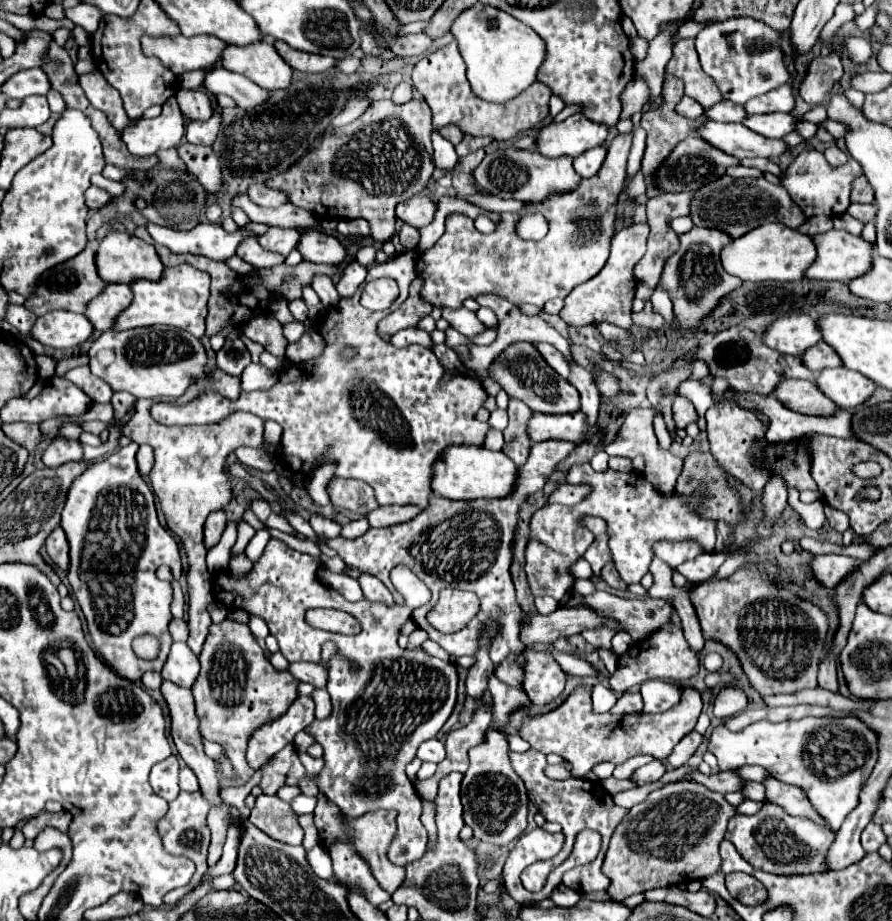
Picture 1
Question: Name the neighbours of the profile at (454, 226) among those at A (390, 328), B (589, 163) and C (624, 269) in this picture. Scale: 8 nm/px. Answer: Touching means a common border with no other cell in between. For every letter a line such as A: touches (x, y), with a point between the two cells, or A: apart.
A: touches (420, 293)
B: touches (599, 169)
C: touches (603, 265)

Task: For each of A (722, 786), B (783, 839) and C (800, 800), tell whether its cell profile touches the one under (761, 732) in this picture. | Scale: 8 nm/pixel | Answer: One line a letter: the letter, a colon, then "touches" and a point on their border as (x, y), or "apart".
A: touches (726, 770)
B: touches (828, 827)
C: touches (803, 792)

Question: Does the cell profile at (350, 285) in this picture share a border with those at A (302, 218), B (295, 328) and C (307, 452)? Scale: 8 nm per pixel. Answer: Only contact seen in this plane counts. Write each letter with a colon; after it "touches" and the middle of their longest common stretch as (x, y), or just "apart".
A: apart
B: apart
C: touches (349, 296)

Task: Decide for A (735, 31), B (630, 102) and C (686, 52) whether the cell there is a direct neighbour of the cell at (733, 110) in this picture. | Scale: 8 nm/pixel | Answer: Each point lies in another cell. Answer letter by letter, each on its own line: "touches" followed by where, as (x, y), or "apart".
A: touches (733, 101)
B: apart
C: touches (713, 104)

